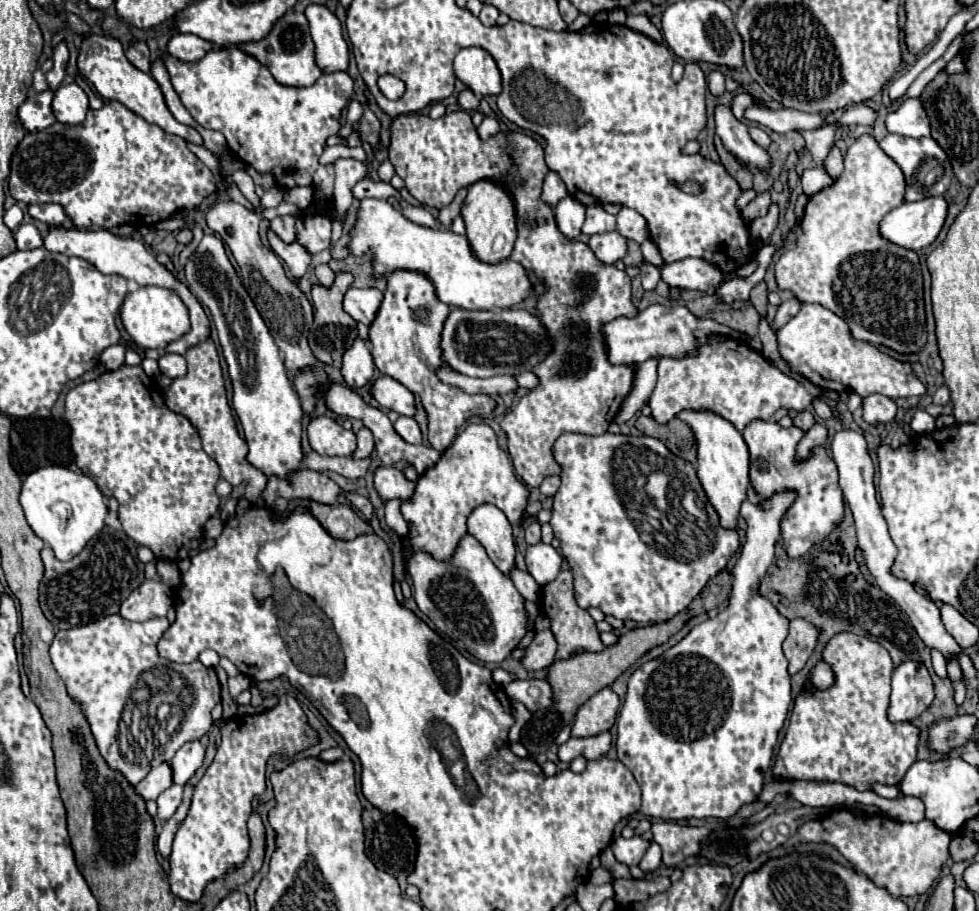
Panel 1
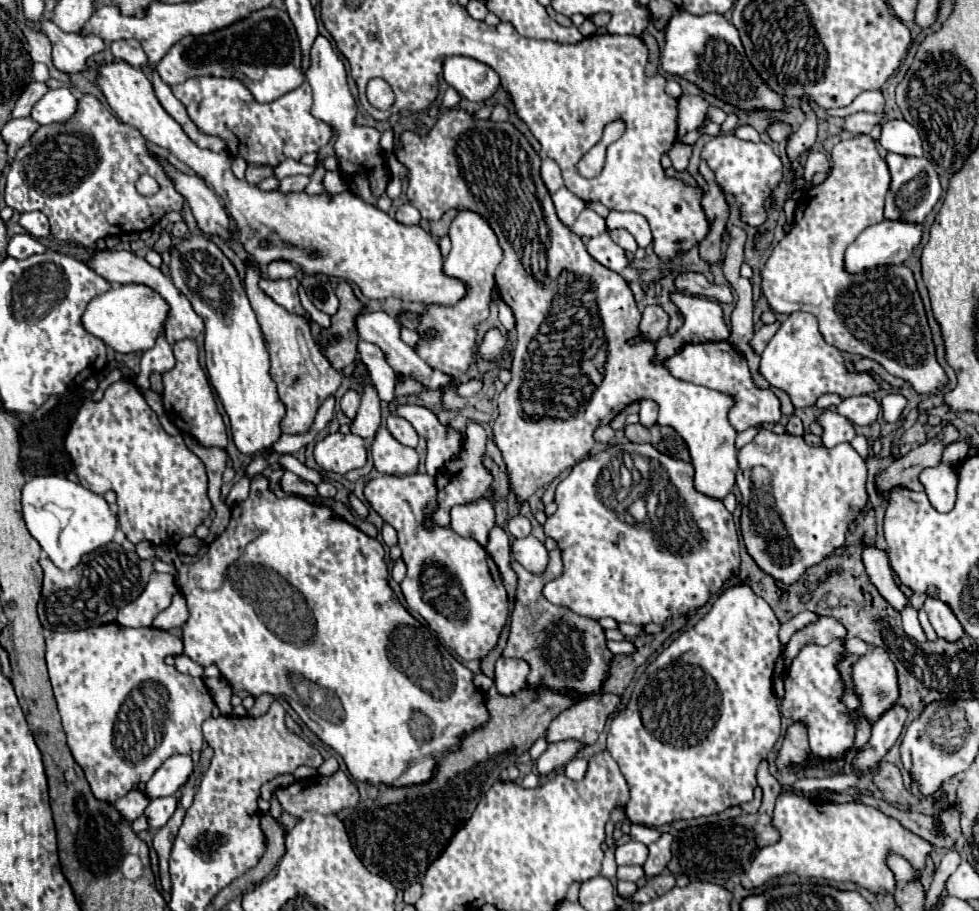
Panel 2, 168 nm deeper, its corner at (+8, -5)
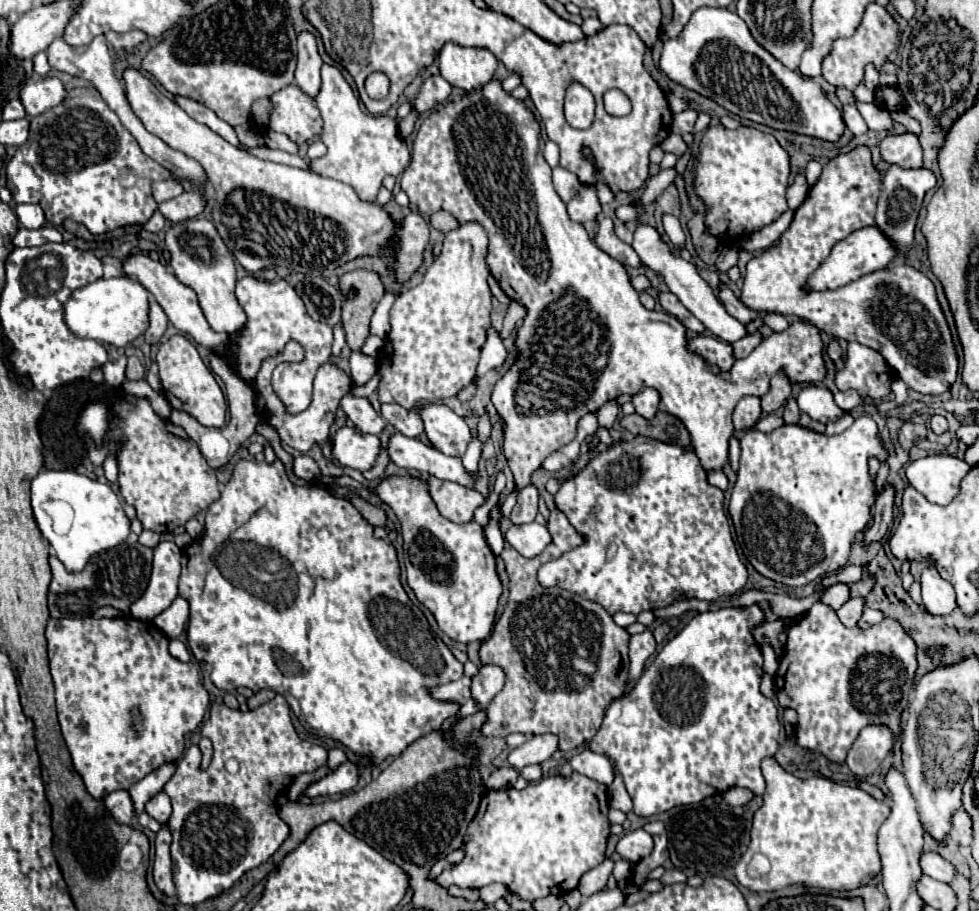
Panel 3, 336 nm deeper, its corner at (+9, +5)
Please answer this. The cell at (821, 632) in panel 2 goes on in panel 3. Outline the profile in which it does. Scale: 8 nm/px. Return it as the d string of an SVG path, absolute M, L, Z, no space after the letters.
M850 598L842 608L836 610L836 614L838 614L840 622L850 628L850 626L856 626L858 618L862 616L862 610L864 610L864 600L862 598Z

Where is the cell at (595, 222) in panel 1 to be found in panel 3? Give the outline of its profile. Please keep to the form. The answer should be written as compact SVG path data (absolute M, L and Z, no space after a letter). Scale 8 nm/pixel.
M586 184L580 188L578 196L568 202L568 216L580 224L584 224L588 220L596 220L600 216L600 212L602 212L602 208L600 208L596 190Z

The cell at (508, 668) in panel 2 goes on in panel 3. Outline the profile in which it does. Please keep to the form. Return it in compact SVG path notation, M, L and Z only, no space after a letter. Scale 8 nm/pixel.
M484 664L480 672L472 678L472 696L480 708L486 708L490 700L504 688L506 674L496 664Z

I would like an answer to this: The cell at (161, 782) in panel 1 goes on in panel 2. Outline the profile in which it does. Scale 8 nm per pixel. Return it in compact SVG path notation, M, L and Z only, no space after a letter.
M131 790L127 796L123 796L123 800L117 800L113 806L127 822L135 822L139 816L143 816L147 804L149 800L141 790Z

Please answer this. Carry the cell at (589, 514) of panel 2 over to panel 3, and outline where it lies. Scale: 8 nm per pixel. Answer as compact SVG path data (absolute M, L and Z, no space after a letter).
M636 436L632 442L616 442L612 446L608 446L604 452L600 452L598 456L594 456L574 478L562 482L556 498L556 508L566 514L568 522L576 528L578 534L584 536L584 544L562 554L560 558L556 560L550 560L548 564L542 564L540 570L538 570L538 582L542 588L562 588L562 590L568 590L568 592L574 592L586 600L592 600L600 606L604 606L610 614L614 612L632 612L632 614L640 614L644 610L656 610L656 608L664 608L676 600L690 600L690 598L698 598L698 600L706 600L706 602L712 602L716 600L718 596L722 594L734 594L734 592L740 592L746 584L746 566L742 564L738 552L736 552L736 546L734 546L734 540L732 540L732 532L730 532L730 524L728 524L728 518L724 514L724 492L712 484L708 484L706 480L706 472L704 468L700 466L698 462L698 456L688 450L688 448L682 448L682 446L674 446L674 444L664 444L664 442L658 442L654 438L646 438L646 436Z

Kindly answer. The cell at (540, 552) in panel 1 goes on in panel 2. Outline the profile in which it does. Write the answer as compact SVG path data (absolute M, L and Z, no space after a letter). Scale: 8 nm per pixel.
M533 536L515 540L511 544L511 554L525 570L529 570L533 574L541 574L547 566L547 548L543 546L543 542L539 542Z

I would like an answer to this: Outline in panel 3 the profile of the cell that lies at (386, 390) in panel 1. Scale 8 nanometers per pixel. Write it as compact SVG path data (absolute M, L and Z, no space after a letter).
M424 404L420 408L426 436L430 444L446 456L464 456L466 446L472 438L466 420L454 414L444 404Z

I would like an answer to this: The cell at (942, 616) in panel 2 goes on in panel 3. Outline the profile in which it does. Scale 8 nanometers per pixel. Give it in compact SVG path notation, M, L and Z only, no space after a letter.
M934 566L922 572L922 602L932 616L948 616L956 608L956 594L948 580L944 580Z

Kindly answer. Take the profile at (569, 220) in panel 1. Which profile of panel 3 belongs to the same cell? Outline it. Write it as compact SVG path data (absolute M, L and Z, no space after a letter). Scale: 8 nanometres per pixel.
M556 166L554 170L552 170L552 180L554 180L554 190L556 190L556 194L562 198L562 202L570 202L576 194L578 194L578 190L582 188L582 184L578 182L578 176L576 174L572 174L572 172L568 172L568 170L564 170L562 166Z

